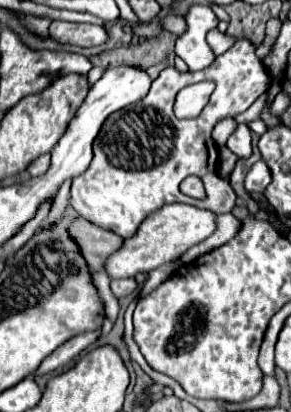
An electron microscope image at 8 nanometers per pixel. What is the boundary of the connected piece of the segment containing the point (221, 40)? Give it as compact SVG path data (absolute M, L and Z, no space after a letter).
M212 29L212 31L208 33L208 43L212 45L212 51L214 51L214 53L222 53L222 51L228 49L230 43L234 43L234 41L236 41L234 37L230 37L230 35L226 35L226 33L220 33L218 29Z

